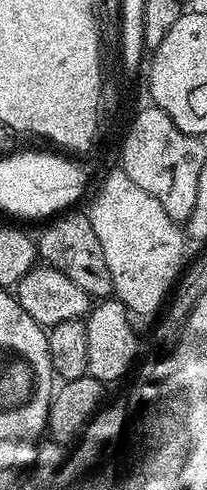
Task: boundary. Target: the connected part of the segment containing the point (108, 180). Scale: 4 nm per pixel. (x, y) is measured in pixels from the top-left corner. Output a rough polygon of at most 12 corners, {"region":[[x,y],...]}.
{"region":[[113,167],[90,226],[115,299],[133,317],[165,307],[186,232]]}

